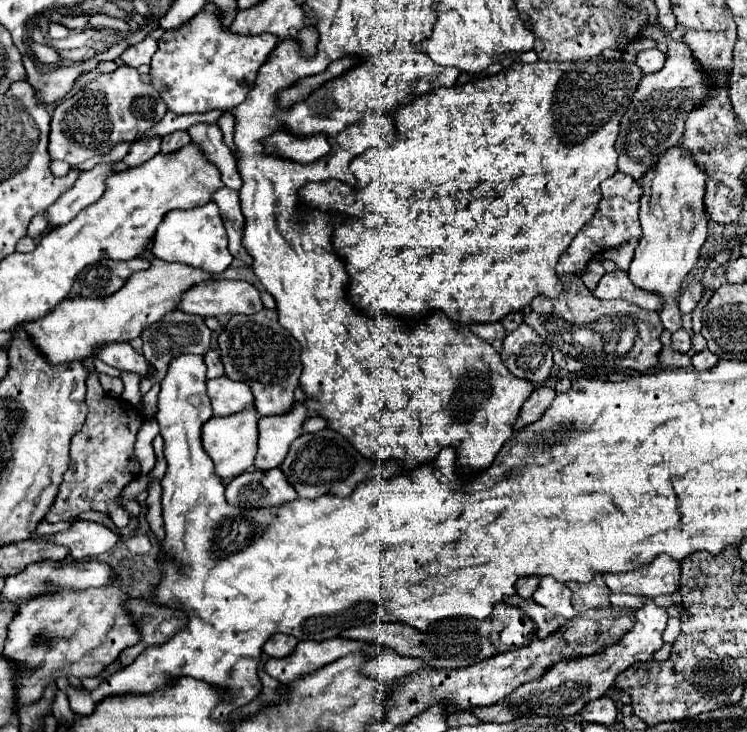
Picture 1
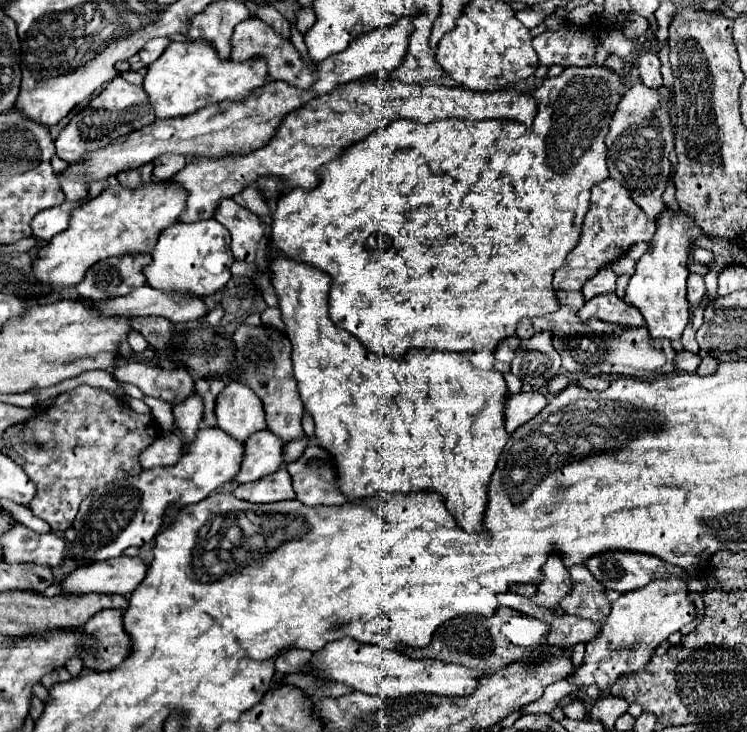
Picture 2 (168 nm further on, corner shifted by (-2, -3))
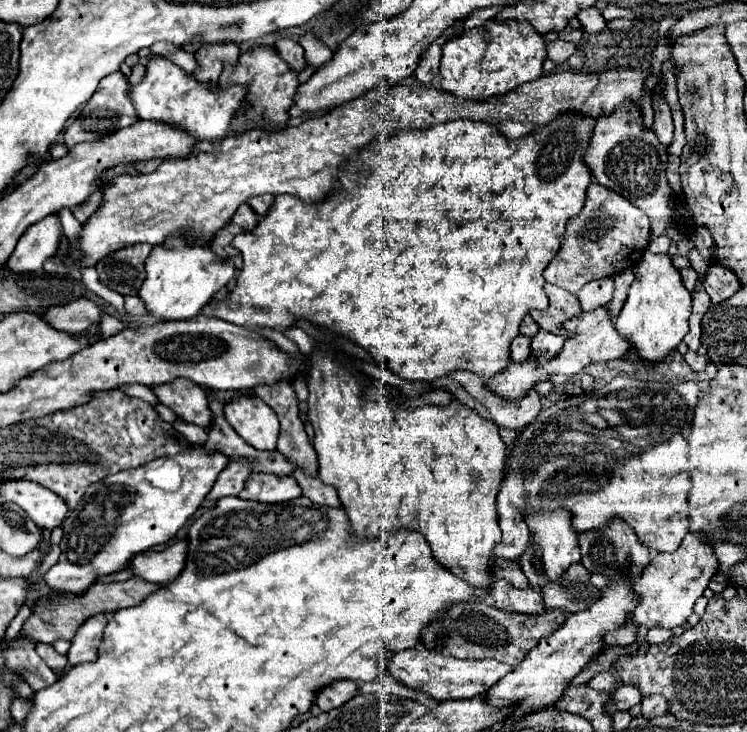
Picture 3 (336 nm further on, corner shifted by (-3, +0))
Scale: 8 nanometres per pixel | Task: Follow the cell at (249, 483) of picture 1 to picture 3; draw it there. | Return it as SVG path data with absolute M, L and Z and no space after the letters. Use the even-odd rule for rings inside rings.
M250 474L244 484L244 490L238 496L244 500L278 504L278 502L288 502L302 496L302 490L292 476Z

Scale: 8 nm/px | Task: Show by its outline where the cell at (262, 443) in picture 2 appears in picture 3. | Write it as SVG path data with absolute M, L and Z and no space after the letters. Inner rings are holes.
M232 462L232 464L228 464L220 472L216 484L212 486L212 490L208 492L206 498L216 502L216 500L220 500L224 496L238 496L240 488L244 488L244 482L246 482L248 474L250 474L250 464L248 462Z

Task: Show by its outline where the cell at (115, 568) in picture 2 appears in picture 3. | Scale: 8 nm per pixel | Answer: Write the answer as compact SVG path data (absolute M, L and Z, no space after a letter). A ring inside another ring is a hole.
M186 540L174 542L162 552L148 550L148 552L134 556L134 560L130 562L130 568L134 570L136 576L148 582L168 584L184 570L184 560L188 554L186 550L188 550Z

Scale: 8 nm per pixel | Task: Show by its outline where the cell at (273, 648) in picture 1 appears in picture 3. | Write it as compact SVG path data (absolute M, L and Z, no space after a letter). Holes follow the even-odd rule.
M340 680L340 682L334 682L330 686L326 686L324 690L318 692L316 696L316 704L322 712L328 712L328 710L334 710L334 708L340 708L344 706L344 702L352 700L356 694L358 694L358 684L356 682L350 682L350 680Z

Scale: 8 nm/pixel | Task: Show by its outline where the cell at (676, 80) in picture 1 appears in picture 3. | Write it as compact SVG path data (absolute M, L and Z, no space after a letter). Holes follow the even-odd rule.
M626 104L610 116L600 116L584 152L584 162L588 164L598 184L624 196L650 218L652 238L662 236L664 230L672 224L676 204L672 188L666 182L666 148L658 142L652 130L642 126L642 112L638 108Z

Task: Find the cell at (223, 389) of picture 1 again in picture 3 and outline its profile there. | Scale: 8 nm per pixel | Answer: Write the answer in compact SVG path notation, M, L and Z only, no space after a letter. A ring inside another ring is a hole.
M238 396L224 406L224 416L256 450L276 450L280 424L270 406L258 396Z

